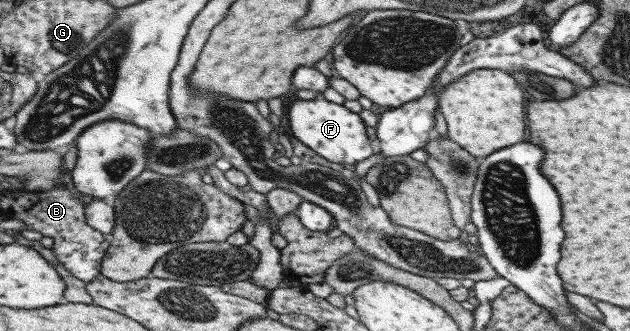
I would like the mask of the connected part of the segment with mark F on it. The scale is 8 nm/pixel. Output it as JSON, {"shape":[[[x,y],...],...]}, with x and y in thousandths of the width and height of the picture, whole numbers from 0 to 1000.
{"shape":[[[511,293],[492,302],[465,296],[456,323],[457,384],[460,402],[479,435],[498,456],[517,486],[562,502],[565,492],[597,462],[597,447],[581,417],[578,372],[568,344],[556,338],[543,314],[533,314]]]}

